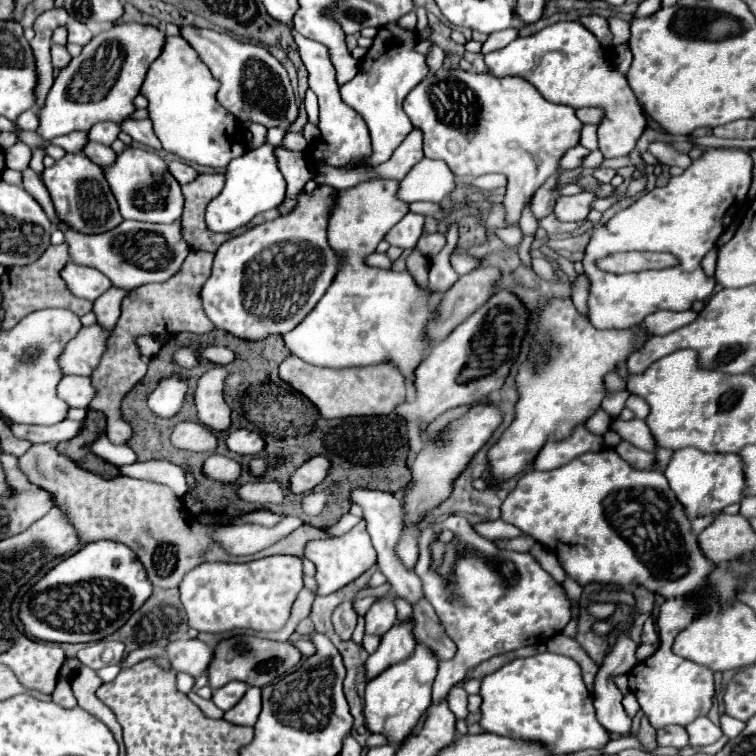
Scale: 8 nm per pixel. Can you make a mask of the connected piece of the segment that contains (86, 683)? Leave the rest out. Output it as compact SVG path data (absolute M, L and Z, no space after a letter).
M68 658L66 664L70 668L78 668L78 676L71 682L73 693L77 699L78 706L84 708L88 714L92 714L94 718L98 718L102 724L106 724L110 728L110 732L114 734L116 742L120 744L122 752L124 752L124 742L122 742L122 728L116 722L114 716L110 716L110 710L104 708L104 704L100 700L96 700L96 690L102 684L102 680L96 676L96 672L90 672L86 666L82 666L76 658Z

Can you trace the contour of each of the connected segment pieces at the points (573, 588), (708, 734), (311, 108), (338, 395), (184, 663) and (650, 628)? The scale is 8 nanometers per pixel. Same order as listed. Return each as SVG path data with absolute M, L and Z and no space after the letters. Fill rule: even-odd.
M566 576L564 590L566 590L566 594L568 594L568 598L570 598L570 602L572 602L572 604L576 604L576 606L580 605L583 593L583 587L580 586L580 584L576 584L572 578L568 578L568 576Z
M706 716L696 718L692 724L688 724L686 732L690 736L690 746L708 746L708 744L714 744L722 736L720 726L712 724L710 718Z
M310 88L306 90L304 106L306 106L306 112L308 112L310 122L312 122L312 124L316 124L316 120L318 120L318 100L316 100L316 94L314 94Z
M288 356L280 364L280 378L288 382L294 390L306 396L324 418L348 418L348 416L378 416L390 414L396 406L406 400L404 376L390 364L366 366L366 368L320 368L306 364L298 356Z
M176 640L168 644L166 658L174 670L198 678L208 670L208 664L212 662L212 646L200 640Z
M653 615L648 616L648 620L644 622L644 632L642 632L642 642L644 644L654 644L658 642L658 634L656 634L656 626Z

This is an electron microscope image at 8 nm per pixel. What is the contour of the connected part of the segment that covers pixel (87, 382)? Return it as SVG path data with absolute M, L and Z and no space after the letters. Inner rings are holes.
M64 376L58 384L58 394L68 402L70 408L88 408L96 390L88 376Z

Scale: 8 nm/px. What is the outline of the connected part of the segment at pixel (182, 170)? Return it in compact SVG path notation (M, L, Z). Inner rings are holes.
M170 162L170 172L174 174L174 178L180 184L188 184L188 182L192 182L198 176L198 172L186 162Z

